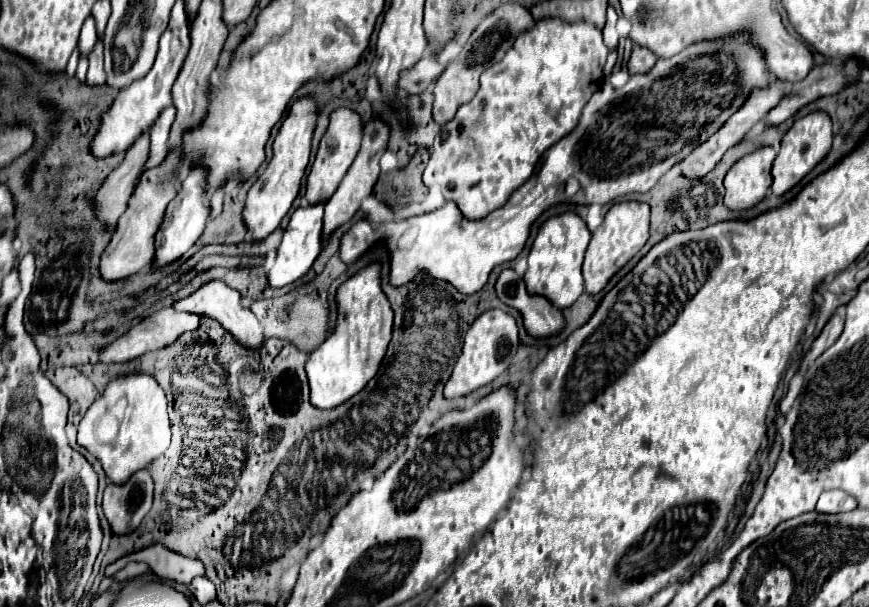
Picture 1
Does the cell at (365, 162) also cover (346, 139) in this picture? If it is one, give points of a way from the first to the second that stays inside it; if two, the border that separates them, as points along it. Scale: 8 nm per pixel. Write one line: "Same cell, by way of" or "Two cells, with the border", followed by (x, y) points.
Two cells, with the border (324, 203), (327, 203), (337, 191), (339, 184), (347, 175), (351, 164), (355, 161), (360, 150), (362, 136)

